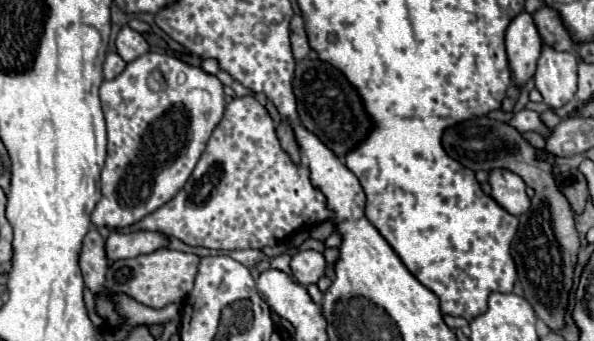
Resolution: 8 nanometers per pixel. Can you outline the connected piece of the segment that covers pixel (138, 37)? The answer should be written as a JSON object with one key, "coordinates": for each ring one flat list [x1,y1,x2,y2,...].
{"coordinates":[[121,27,117,39,115,39,115,47,117,47,117,53,129,63,133,59,137,59,139,55,145,55,149,51,149,45,147,41,143,39,141,33,133,31,131,27]]}

